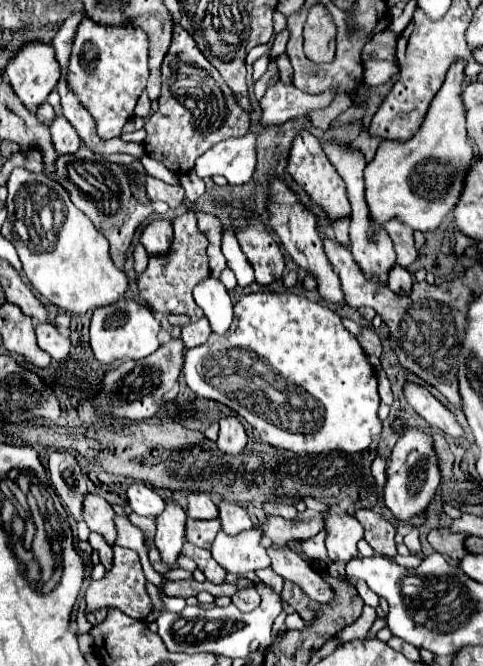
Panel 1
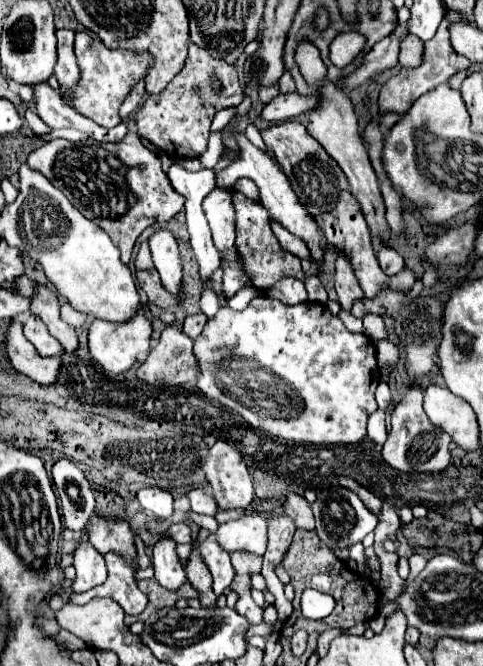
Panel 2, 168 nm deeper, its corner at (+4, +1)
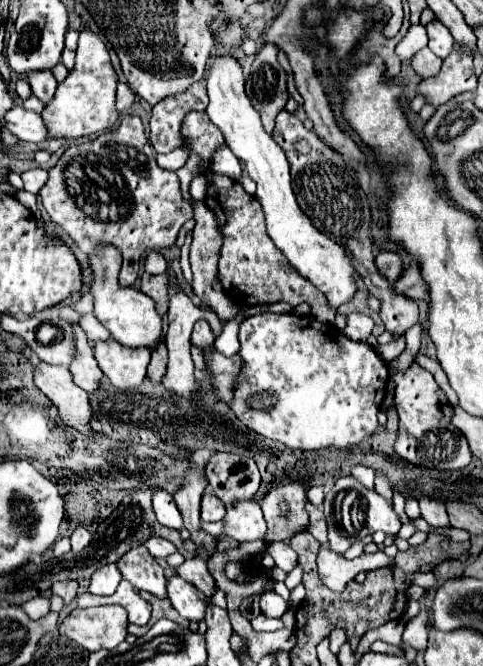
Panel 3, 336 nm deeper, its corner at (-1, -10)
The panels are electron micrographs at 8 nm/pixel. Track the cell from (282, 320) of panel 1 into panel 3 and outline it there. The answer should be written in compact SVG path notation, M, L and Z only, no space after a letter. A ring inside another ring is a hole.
M260 313L248 317L240 325L238 341L240 349L236 355L242 359L242 369L236 379L234 399L228 405L238 419L258 435L300 451L320 451L328 447L346 451L364 443L378 429L376 415L386 397L390 373L388 365L368 343L356 343L342 335L340 347L334 325L322 325L318 319L312 319L312 315L296 313Z

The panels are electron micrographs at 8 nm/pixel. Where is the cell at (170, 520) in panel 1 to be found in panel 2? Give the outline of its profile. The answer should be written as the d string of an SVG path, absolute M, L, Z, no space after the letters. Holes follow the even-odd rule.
M161 538L153 548L153 568L155 568L155 580L167 588L167 590L179 590L185 582L185 568L179 562L179 556L175 552L175 542Z

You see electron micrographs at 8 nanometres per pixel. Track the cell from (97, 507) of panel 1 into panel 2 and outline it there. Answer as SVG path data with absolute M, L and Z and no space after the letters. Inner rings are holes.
M91 516L89 524L91 532L91 544L97 552L101 554L119 554L133 566L137 566L137 546L135 546L135 536L125 520L111 520L109 516Z

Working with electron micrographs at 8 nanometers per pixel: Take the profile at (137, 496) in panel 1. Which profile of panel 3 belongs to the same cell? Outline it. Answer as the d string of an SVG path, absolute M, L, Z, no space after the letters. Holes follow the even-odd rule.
M158 489L152 497L152 507L154 507L154 513L156 513L156 519L164 525L164 527L170 527L170 529L182 529L182 515L172 499L170 493Z

